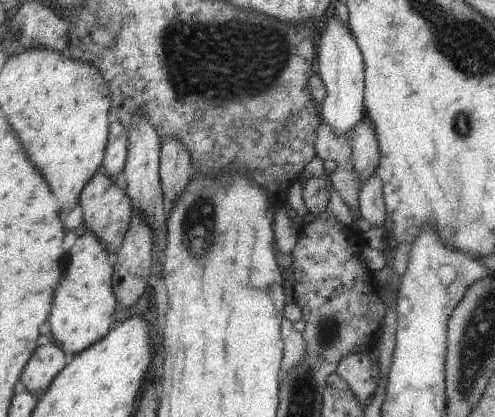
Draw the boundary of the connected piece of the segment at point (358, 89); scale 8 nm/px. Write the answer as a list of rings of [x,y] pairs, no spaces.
[[[337,16],[328,19],[328,28],[315,38],[318,73],[322,79],[325,89],[327,90],[325,99],[318,104],[322,122],[329,124],[336,134],[350,133],[351,130],[366,116],[364,104],[364,87],[365,87],[365,64],[362,53],[358,48],[353,34],[346,28]]]

